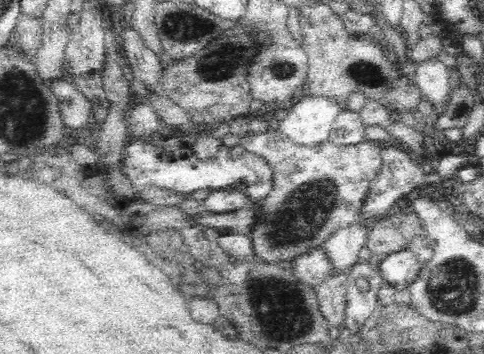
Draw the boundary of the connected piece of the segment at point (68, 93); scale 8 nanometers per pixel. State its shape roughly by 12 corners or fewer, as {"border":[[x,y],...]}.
{"border":[[66,76],[50,83],[63,124],[86,128],[92,103]]}

